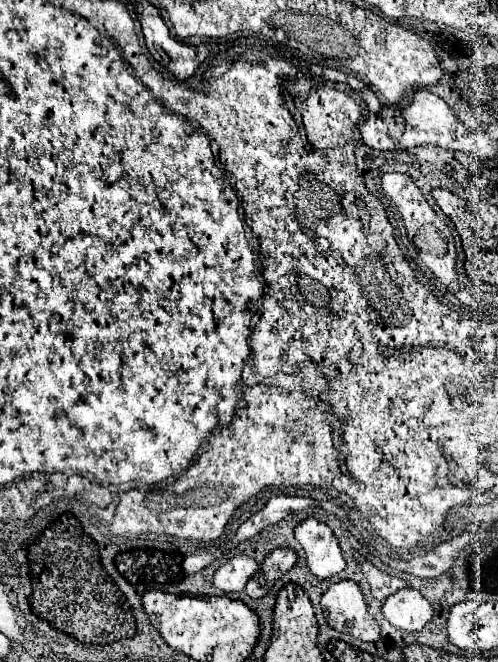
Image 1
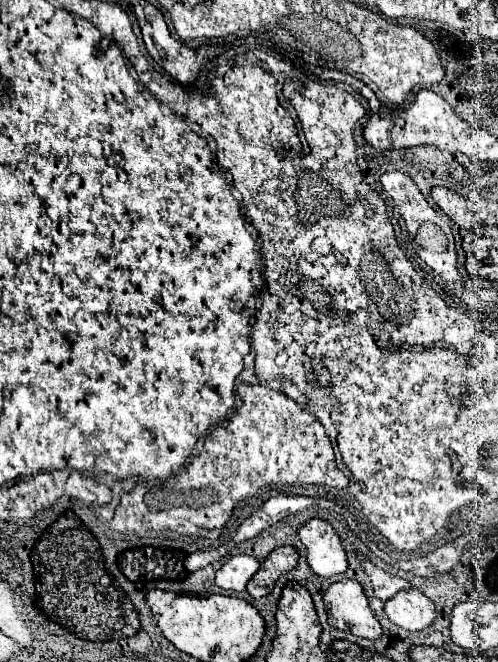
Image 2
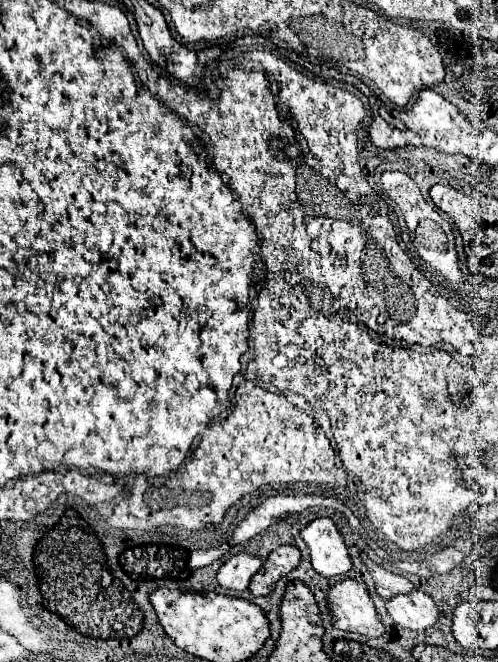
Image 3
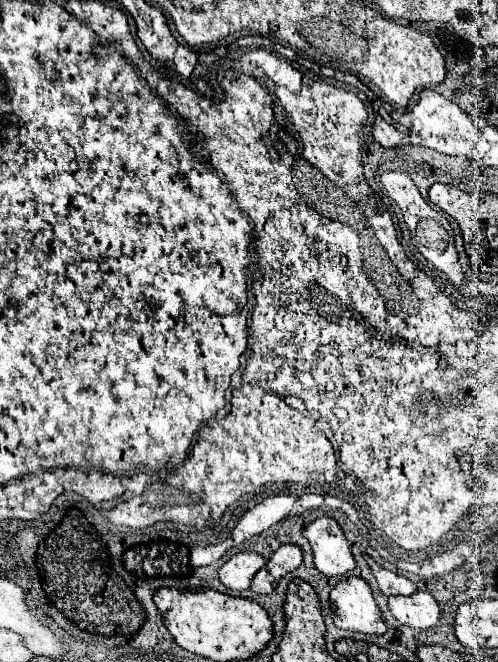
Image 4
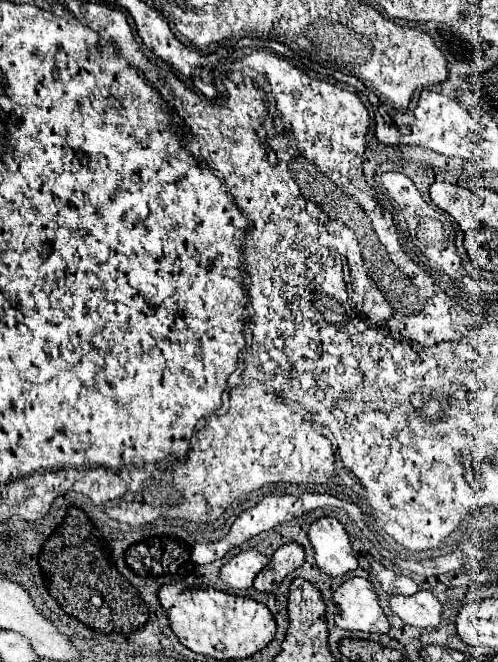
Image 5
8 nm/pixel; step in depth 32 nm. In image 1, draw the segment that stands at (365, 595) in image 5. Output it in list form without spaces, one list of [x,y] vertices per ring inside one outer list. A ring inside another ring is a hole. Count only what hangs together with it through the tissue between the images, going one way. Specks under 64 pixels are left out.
[[[340,580],[330,584],[320,600],[328,626],[338,632],[352,634],[360,640],[376,642],[380,638],[380,626],[368,612],[362,590],[352,580]]]

